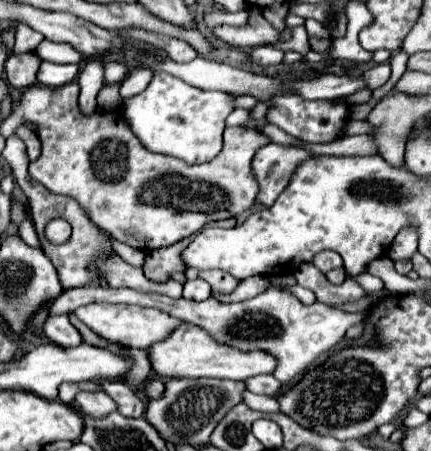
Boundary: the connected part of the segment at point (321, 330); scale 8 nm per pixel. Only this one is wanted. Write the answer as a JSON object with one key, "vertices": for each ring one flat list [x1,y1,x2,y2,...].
{"vertices":[[292,274,270,276,270,286,266,292,258,294,256,298,234,302,234,304,222,304,214,298,208,298,202,302,194,302,186,298,174,300,170,296,162,296,156,292,138,292,132,288,82,286,82,288,64,290,54,300,50,314,68,314,90,302,112,302,112,304,122,302,122,304,138,304,138,306,148,306,148,308,162,308,164,312,170,312,172,316,178,316,180,320,198,324,200,328,208,328,208,332,222,344,230,344,242,350,258,348,264,352,274,352,274,356,278,356,278,372,274,372,274,376,282,384,288,384,290,380,310,370,322,354,334,348,344,338,350,326,364,324,370,314,368,310,350,314,350,312,342,312,338,308,326,306,322,302,314,302,312,306,306,306,290,290,286,290,294,284,296,284,296,278]]}

